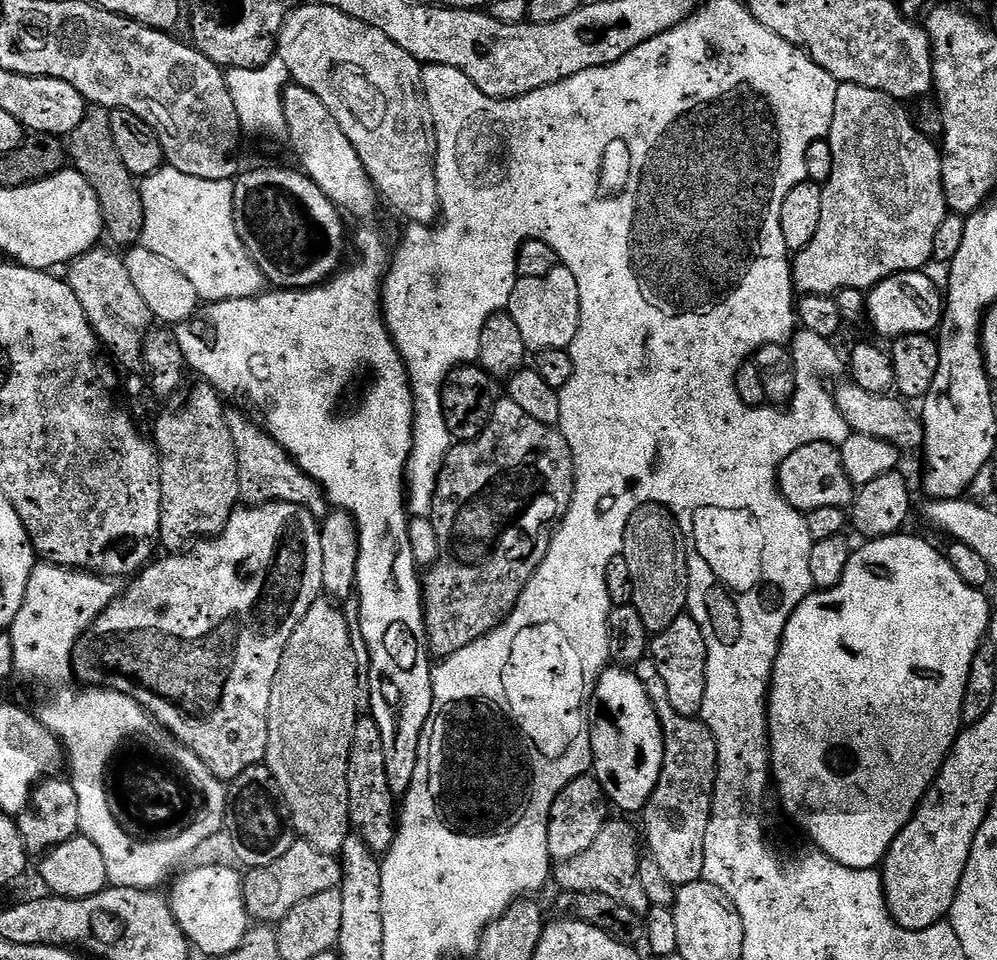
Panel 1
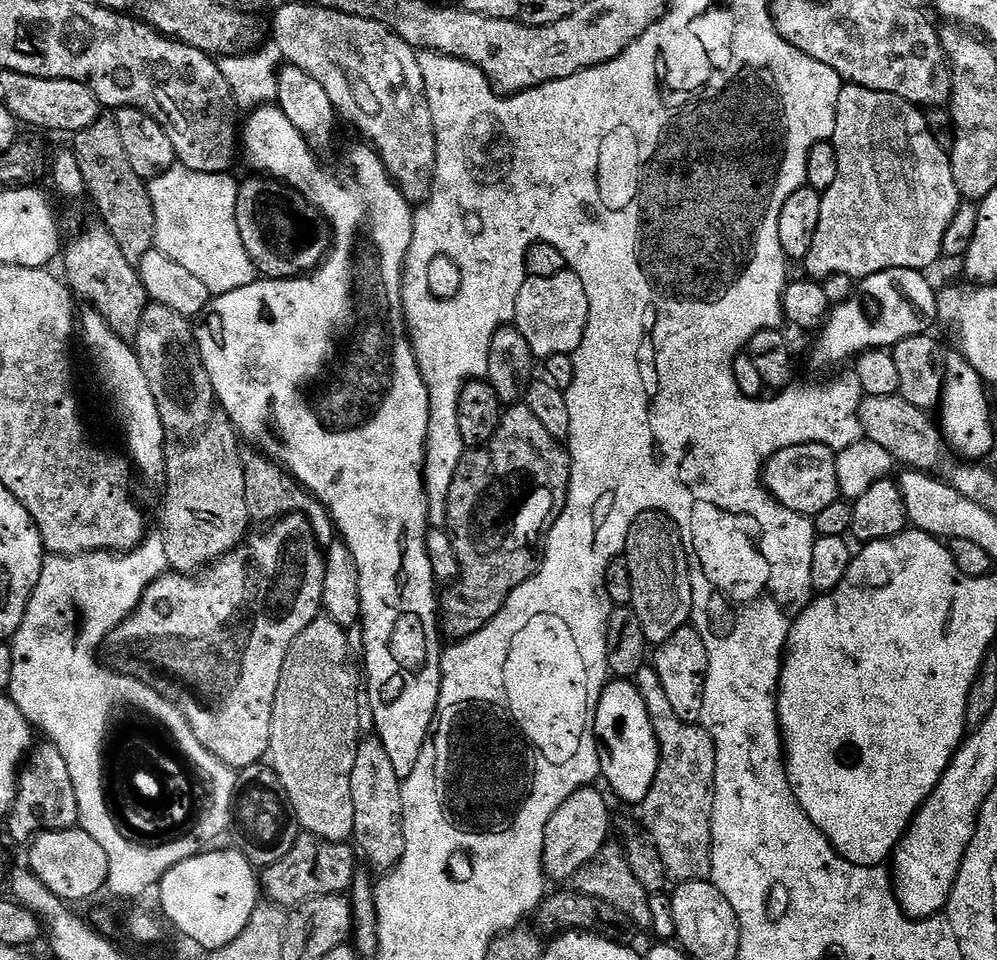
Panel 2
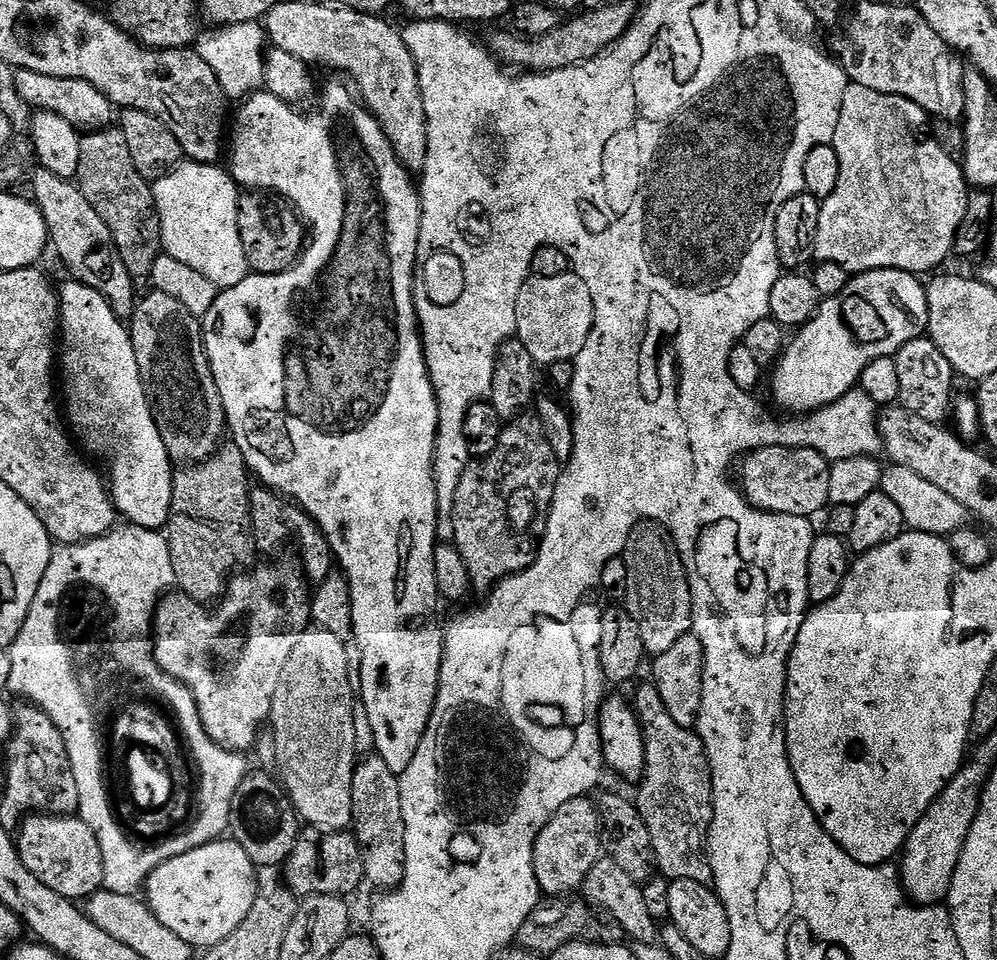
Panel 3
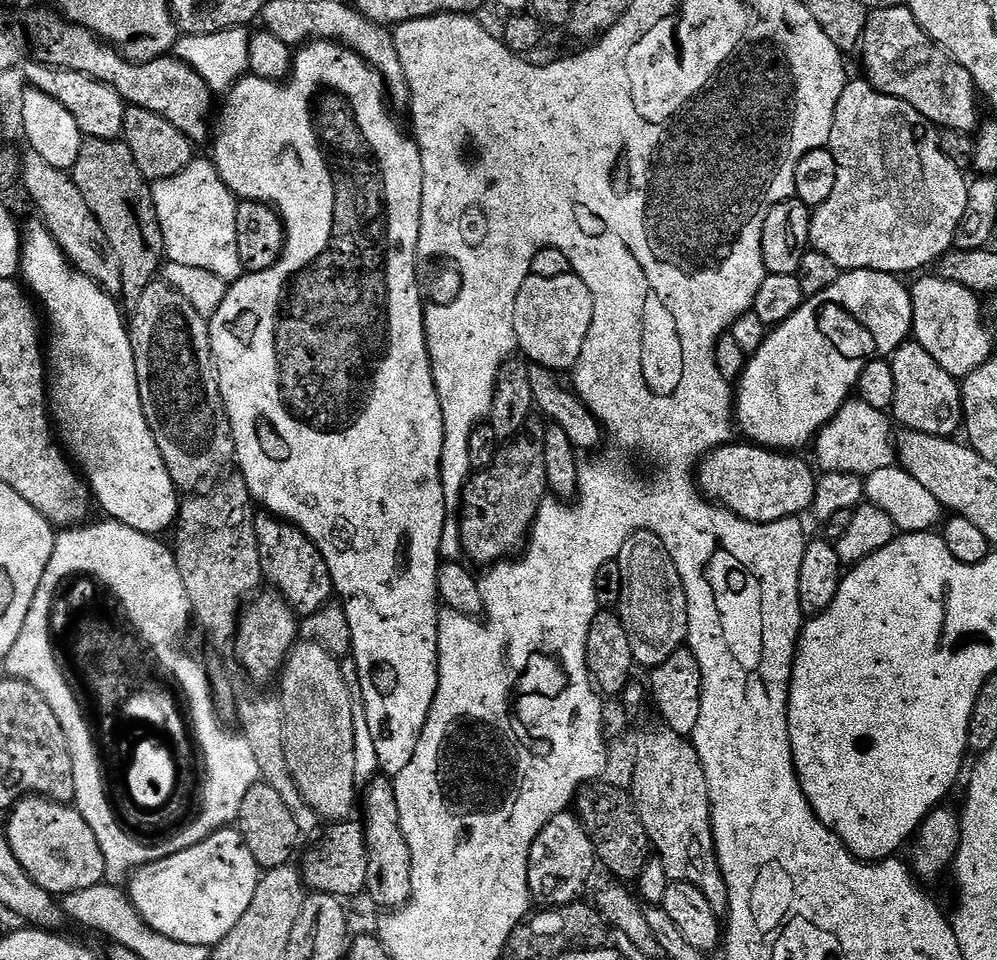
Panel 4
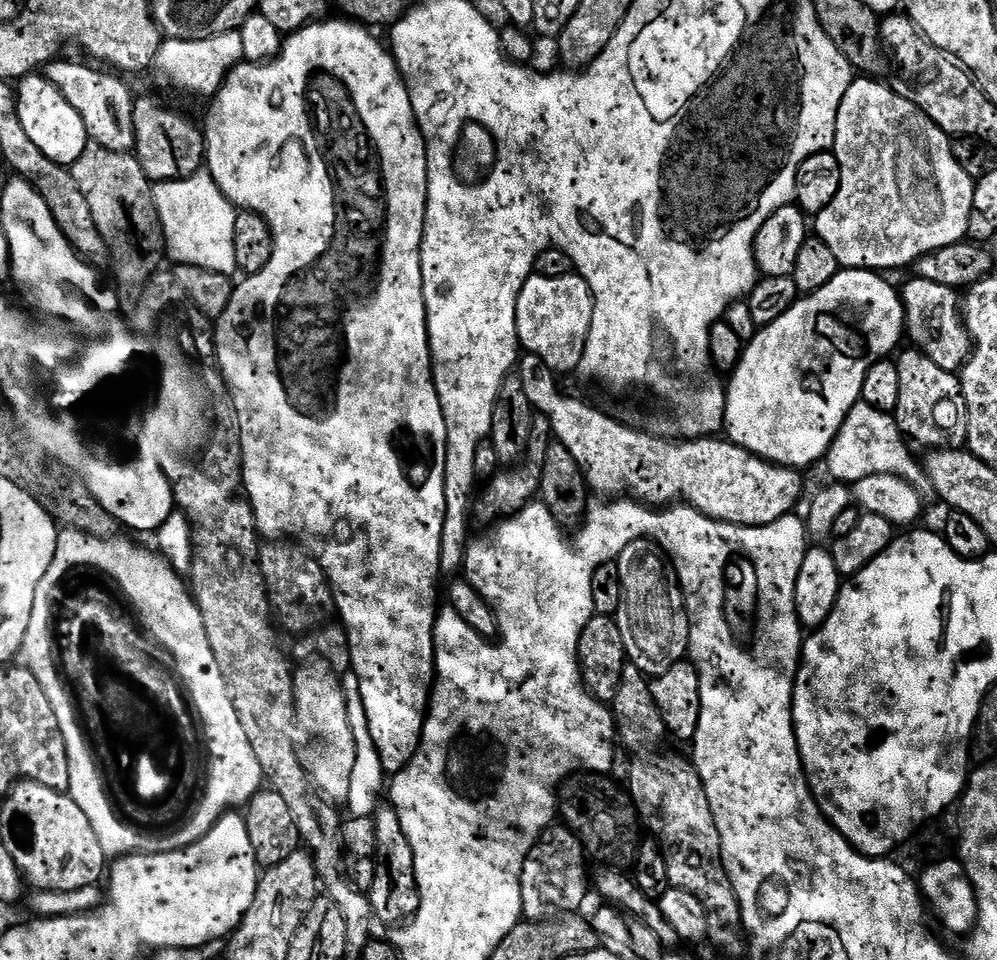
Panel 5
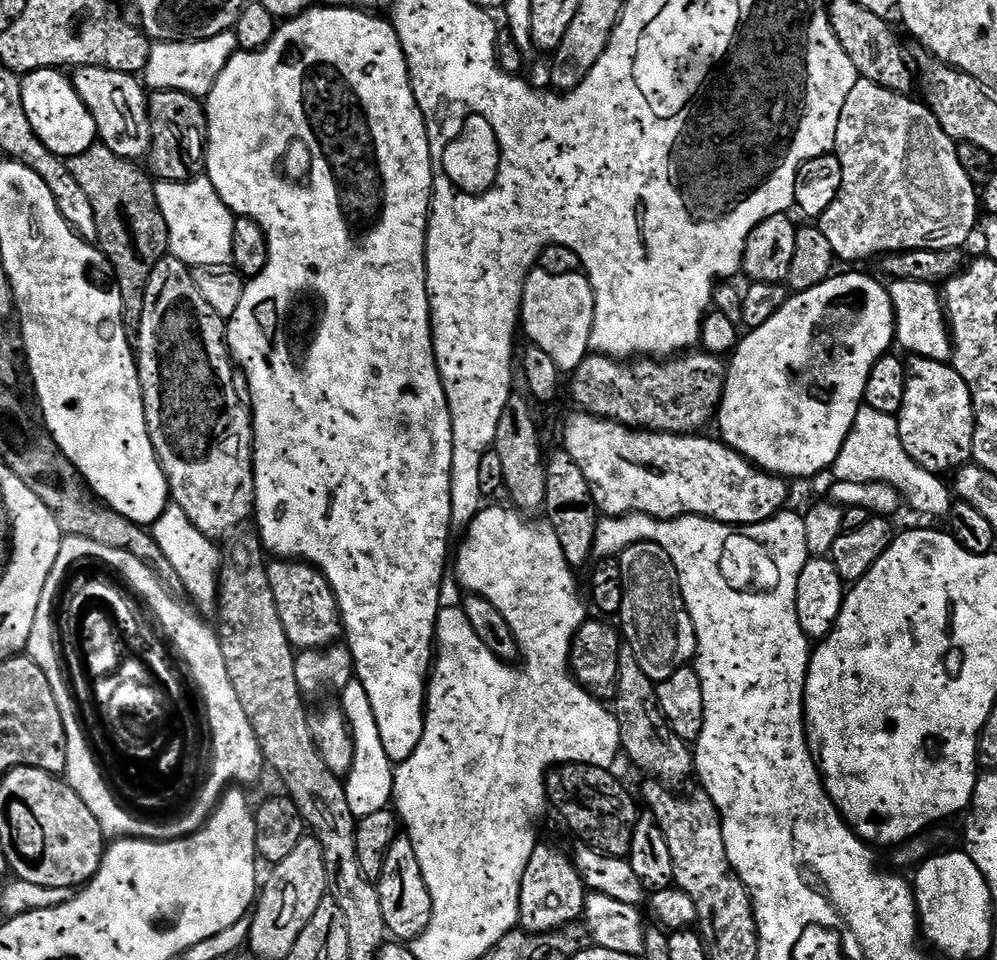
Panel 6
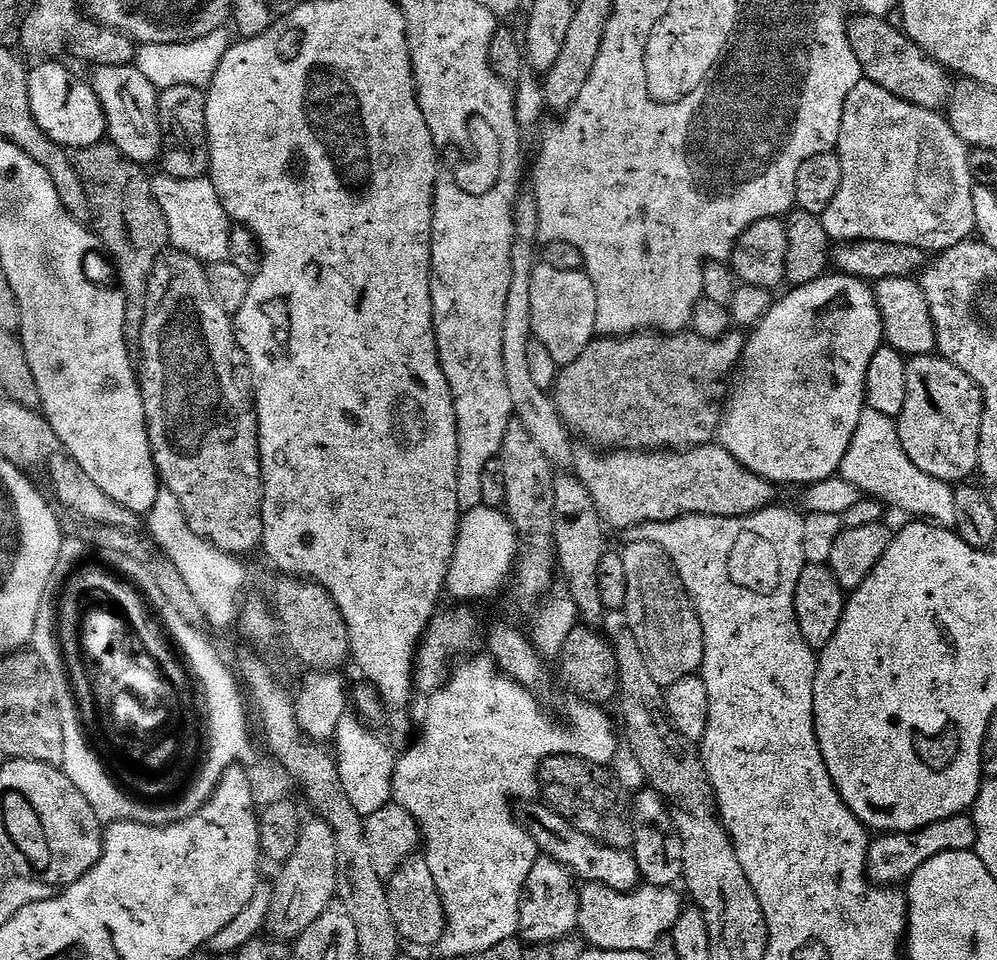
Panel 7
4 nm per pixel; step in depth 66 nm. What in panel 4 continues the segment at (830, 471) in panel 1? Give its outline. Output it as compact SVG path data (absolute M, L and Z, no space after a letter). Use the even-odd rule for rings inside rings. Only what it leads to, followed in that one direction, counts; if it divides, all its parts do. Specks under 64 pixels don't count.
M733 442L723 448L714 448L704 457L698 468L701 493L755 524L790 520L799 517L799 512L807 513L816 500L817 469L799 460L796 457L799 455L744 443Z

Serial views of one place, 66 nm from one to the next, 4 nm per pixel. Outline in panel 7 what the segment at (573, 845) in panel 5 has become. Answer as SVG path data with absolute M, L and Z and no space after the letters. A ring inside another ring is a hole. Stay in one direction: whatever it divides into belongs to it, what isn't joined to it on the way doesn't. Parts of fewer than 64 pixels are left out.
M547 858L532 863L524 883L518 914L519 939L529 944L545 944L571 937L577 931L578 888L567 868Z

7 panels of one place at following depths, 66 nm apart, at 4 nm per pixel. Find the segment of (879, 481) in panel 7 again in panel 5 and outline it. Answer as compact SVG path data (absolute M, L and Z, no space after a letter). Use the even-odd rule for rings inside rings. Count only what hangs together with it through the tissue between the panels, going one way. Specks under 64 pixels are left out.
M863 402L855 404L842 430L836 435L835 444L844 444L844 460L852 460L852 472L860 472L860 480L874 474L890 474L901 476L915 488L924 490L929 487L930 481L925 469L916 465L916 460L908 449L909 441L897 426L895 415L879 412L874 406Z

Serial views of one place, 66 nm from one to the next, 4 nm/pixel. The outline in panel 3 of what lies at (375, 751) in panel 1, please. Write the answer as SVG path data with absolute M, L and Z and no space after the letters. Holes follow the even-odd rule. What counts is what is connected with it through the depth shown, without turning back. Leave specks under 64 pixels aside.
M375 754L365 755L354 770L351 831L362 850L365 881L380 888L376 890L399 888L406 870L406 822L402 818L400 777Z

